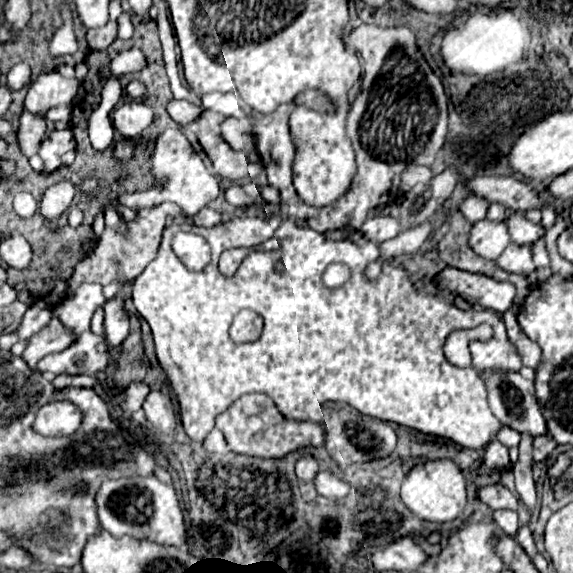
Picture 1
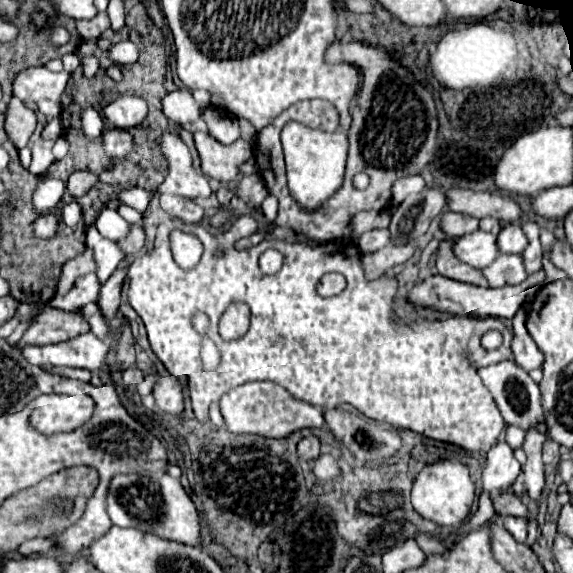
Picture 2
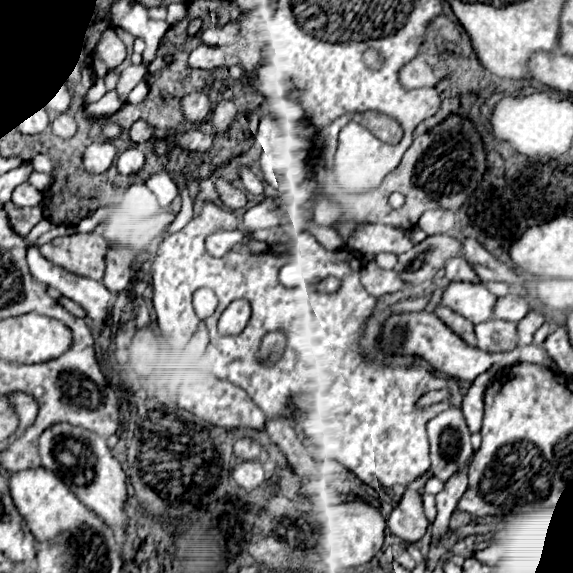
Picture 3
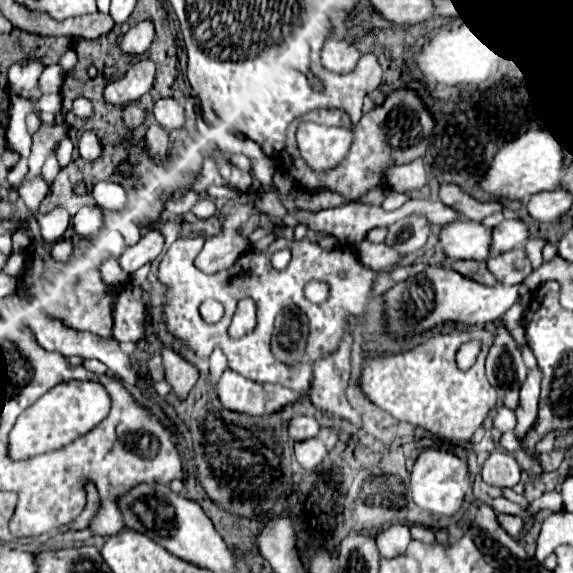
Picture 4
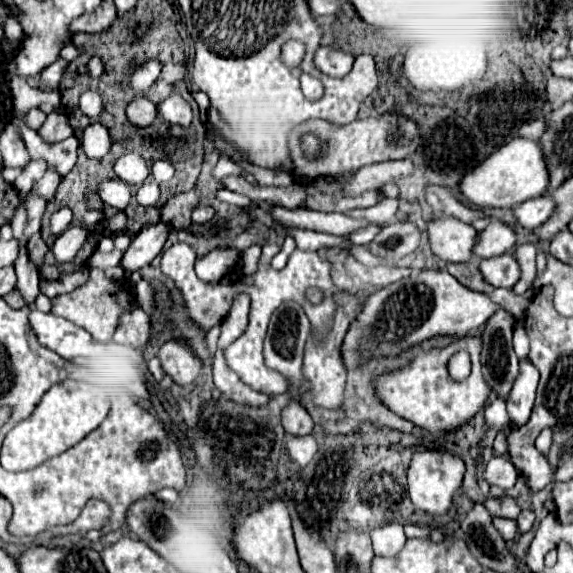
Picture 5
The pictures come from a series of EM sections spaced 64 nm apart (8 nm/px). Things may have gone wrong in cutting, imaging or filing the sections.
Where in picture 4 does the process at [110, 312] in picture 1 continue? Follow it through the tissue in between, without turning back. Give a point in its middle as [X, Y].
[145, 251]

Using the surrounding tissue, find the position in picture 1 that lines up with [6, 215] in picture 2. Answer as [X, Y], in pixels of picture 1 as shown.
[16, 221]

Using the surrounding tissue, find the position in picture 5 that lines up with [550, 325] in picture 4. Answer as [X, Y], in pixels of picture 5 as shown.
[546, 329]

